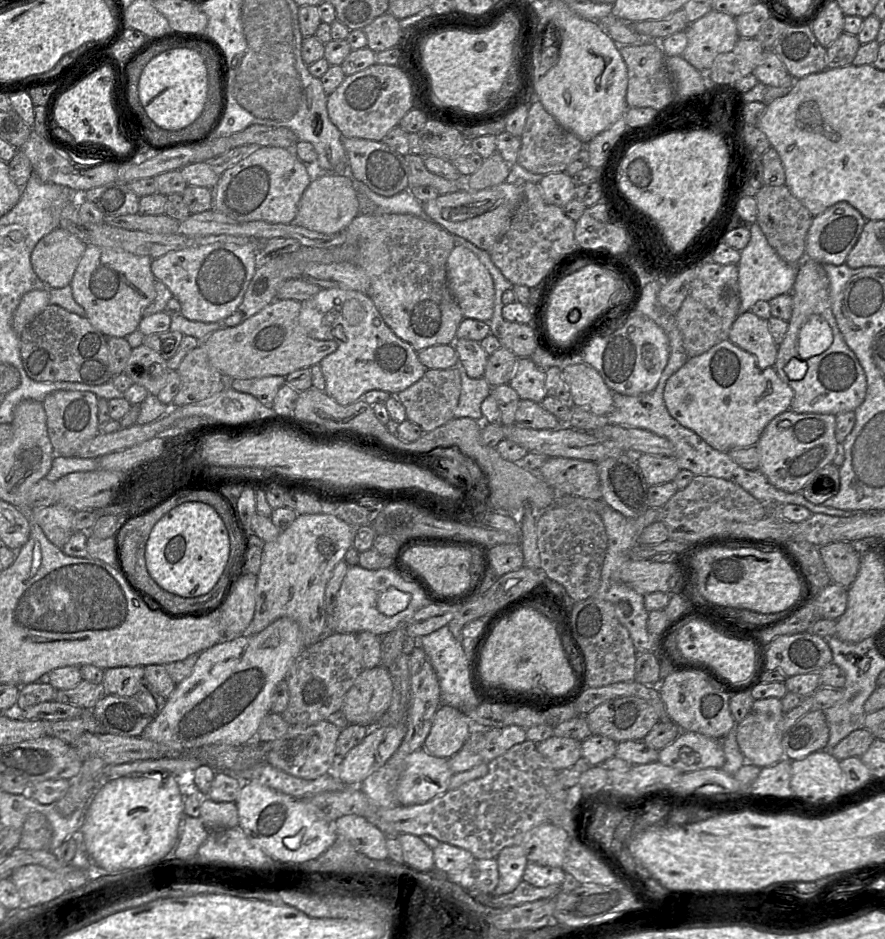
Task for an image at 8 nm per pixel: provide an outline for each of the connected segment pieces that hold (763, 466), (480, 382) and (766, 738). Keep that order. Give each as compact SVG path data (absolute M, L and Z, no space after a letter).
M787 410L775 416L763 430L756 447L760 454L759 471L777 489L801 492L817 473L832 463L840 444L835 437L836 416L795 413Z
M461 364L456 365L461 381L458 405L454 411L455 418L468 417L483 421L481 403L490 395L491 386L484 377L470 378Z
M770 697L754 700L750 712L745 718L736 725L736 738L739 748L744 755L747 763L751 763L760 768L772 766L784 758L782 745L783 733L779 730L779 721L783 714L781 699Z

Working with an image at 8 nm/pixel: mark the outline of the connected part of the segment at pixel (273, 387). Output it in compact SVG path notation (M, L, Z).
M283 376L228 380L229 387L254 396L266 409L273 408L274 398L284 384L285 377Z

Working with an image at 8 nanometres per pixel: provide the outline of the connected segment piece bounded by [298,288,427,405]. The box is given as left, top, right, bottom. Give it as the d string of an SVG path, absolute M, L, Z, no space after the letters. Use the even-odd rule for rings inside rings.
M322 288L302 302L298 322L309 337L337 343L336 351L325 356L319 365L325 378L326 394L340 405L354 403L370 390L396 395L417 382L427 369L412 346L388 327L366 293Z

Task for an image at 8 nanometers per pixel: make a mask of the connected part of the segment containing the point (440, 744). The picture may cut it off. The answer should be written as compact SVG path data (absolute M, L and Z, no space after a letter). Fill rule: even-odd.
M442 704L433 717L423 749L432 756L449 759L460 751L472 730L473 724L465 713Z

